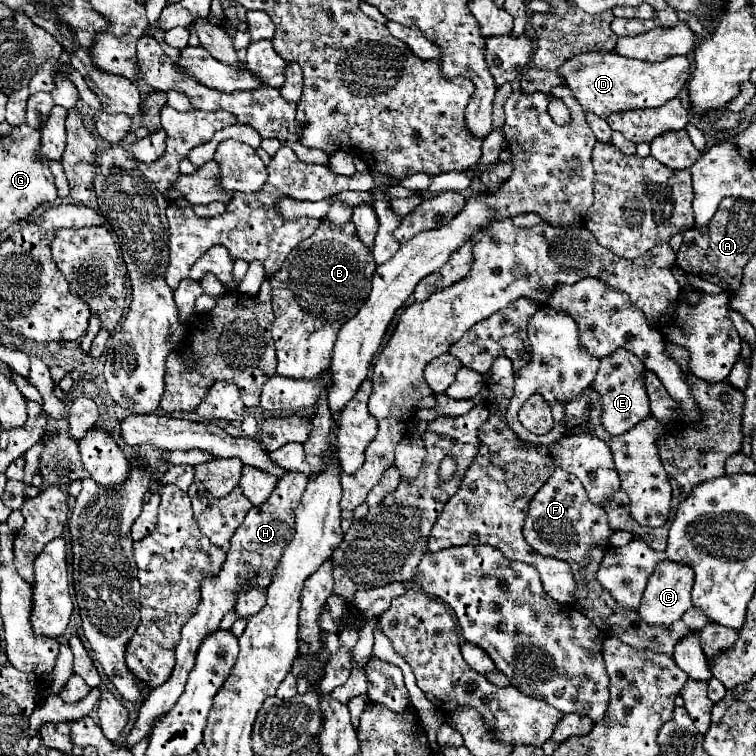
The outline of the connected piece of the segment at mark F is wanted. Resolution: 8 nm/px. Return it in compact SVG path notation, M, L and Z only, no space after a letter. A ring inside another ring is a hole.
M554 470L548 482L536 492L536 496L530 502L530 512L524 524L524 540L538 554L566 560L572 566L572 572L576 578L576 594L574 594L572 606L584 612L586 618L590 618L592 624L604 636L616 636L618 640L626 642L636 650L652 650L652 652L674 656L674 646L692 632L688 630L688 626L684 626L684 622L676 622L670 628L648 626L646 622L642 622L638 612L620 608L612 598L612 594L598 584L596 570L608 550L606 538L610 536L610 532L612 530L606 522L604 508L592 504L590 498L586 496L582 482L574 474L564 470Z

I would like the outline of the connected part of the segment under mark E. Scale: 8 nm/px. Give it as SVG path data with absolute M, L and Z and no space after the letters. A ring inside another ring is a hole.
M624 348L602 358L598 376L594 378L592 386L602 394L602 424L610 434L614 436L624 434L626 430L636 426L640 420L652 416L650 398L646 394L646 384L644 384L644 372L646 372L646 366L632 352Z

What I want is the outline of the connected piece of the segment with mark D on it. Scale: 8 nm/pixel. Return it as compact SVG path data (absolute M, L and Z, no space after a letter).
M598 50L576 54L560 66L558 74L566 78L566 86L572 90L584 110L592 110L600 118L606 118L612 112L662 106L664 102L672 100L680 92L680 88L690 80L690 70L692 62L688 56L672 56L654 64L644 60L620 58L620 54L616 54L614 50Z

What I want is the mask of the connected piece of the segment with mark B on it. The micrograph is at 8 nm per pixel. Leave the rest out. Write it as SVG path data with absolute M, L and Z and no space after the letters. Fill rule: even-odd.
M322 222L310 238L288 254L284 266L270 280L276 316L272 326L278 356L276 374L312 380L330 366L336 334L366 302L374 270L376 262L370 256L370 250L358 240L352 222L346 226Z

